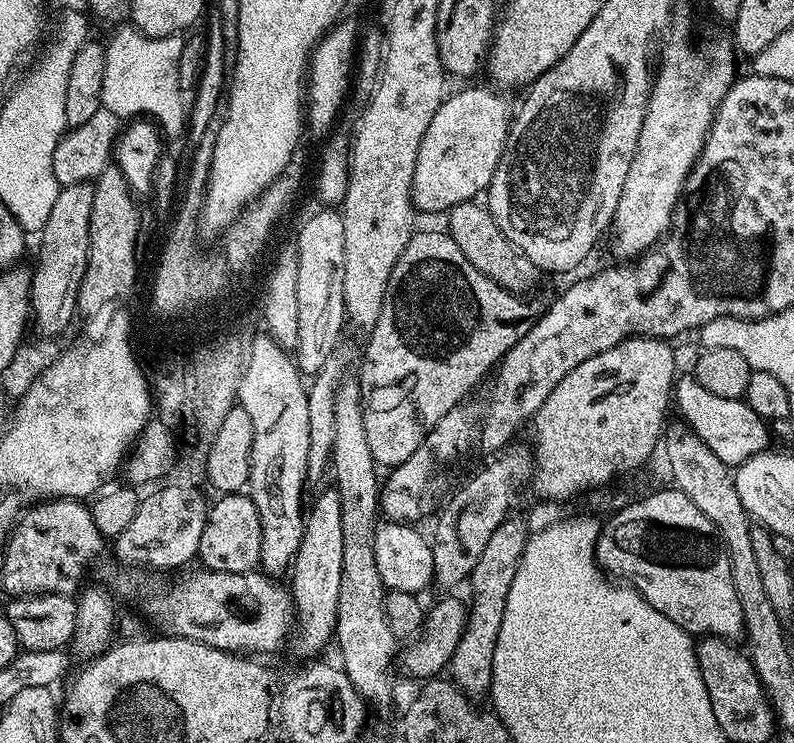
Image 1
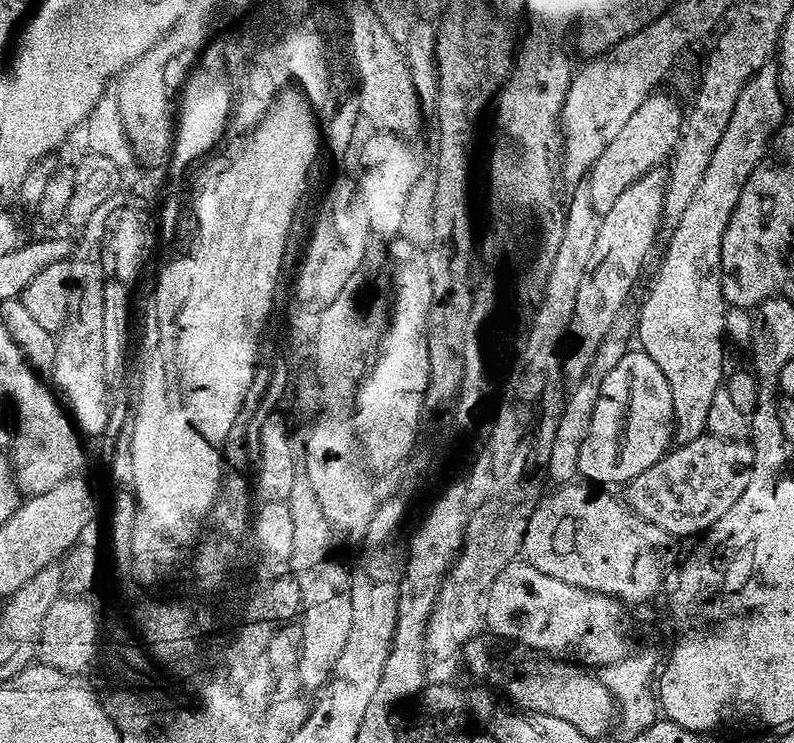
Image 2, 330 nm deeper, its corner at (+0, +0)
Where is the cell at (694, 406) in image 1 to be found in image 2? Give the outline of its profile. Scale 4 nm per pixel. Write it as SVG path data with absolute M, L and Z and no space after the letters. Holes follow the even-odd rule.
M629 350L602 382L598 406L578 454L579 475L596 486L627 485L669 451L674 421L674 398L666 374L644 351Z

